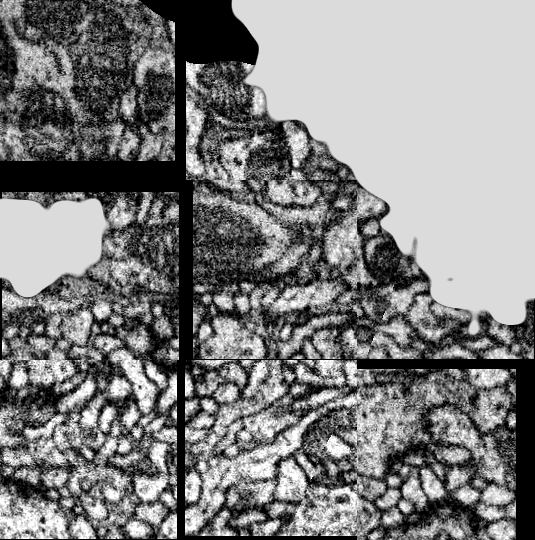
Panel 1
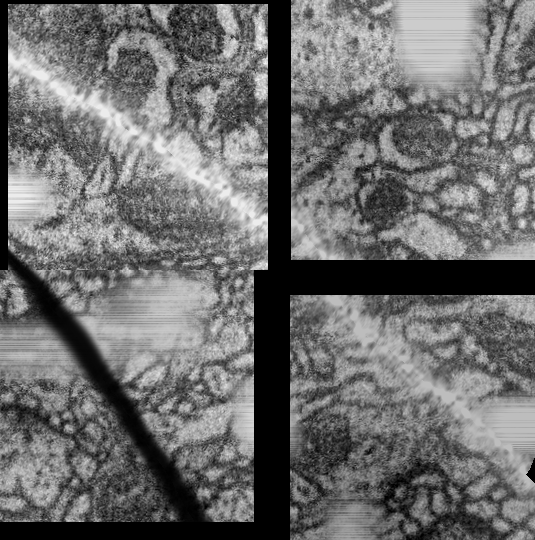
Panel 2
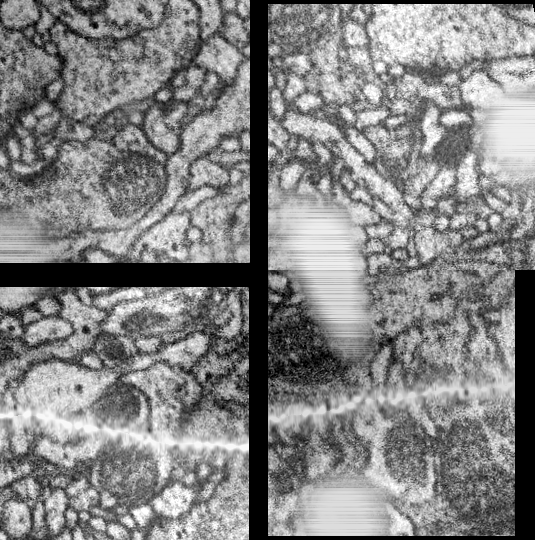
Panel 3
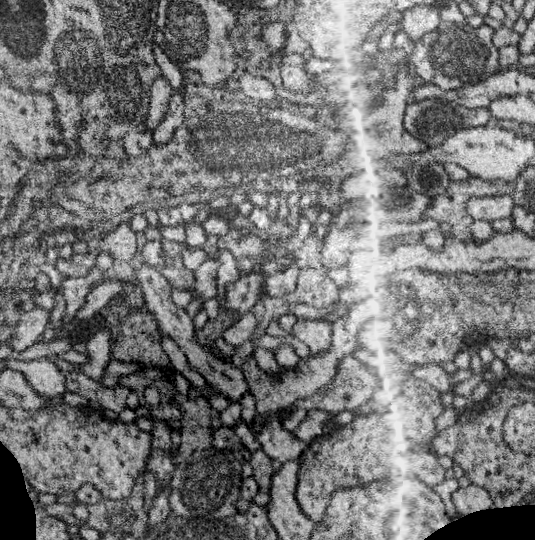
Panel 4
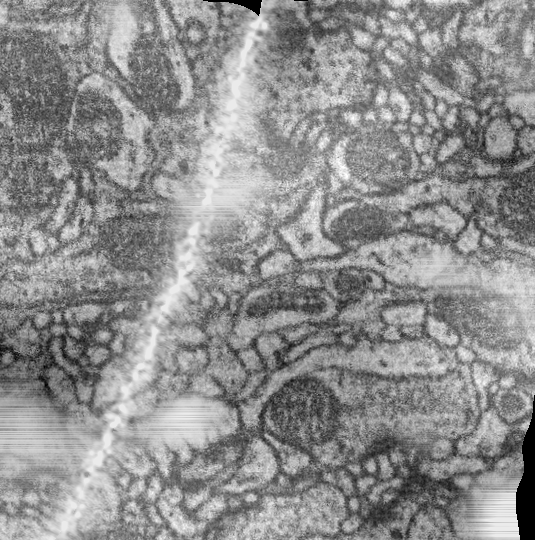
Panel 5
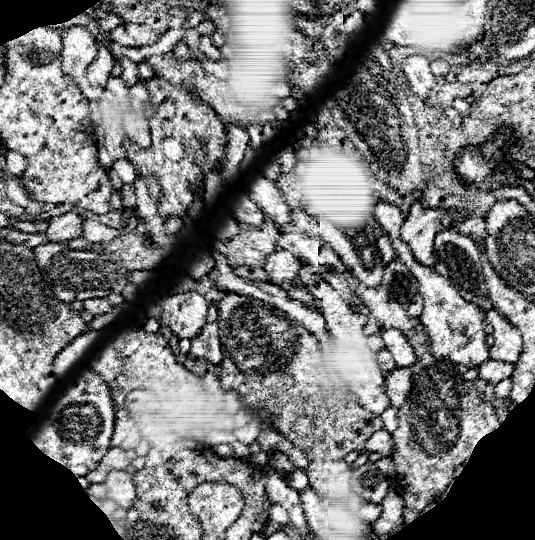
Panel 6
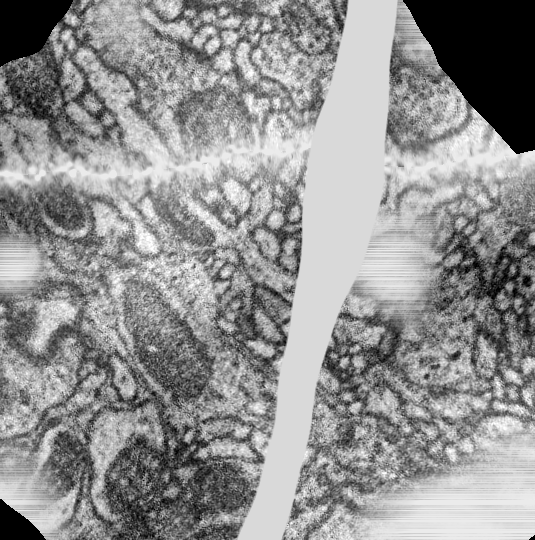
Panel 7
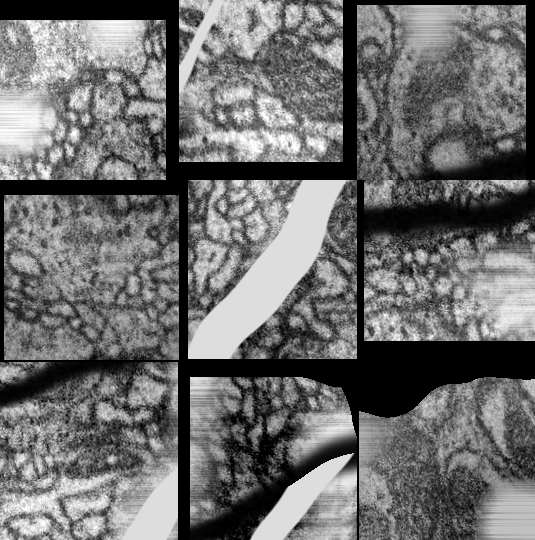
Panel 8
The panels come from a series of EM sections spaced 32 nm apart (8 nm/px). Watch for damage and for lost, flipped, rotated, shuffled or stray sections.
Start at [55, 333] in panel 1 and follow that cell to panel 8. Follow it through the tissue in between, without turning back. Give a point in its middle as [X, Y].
[386, 280]

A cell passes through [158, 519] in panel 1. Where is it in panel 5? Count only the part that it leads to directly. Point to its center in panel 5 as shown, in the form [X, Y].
[138, 487]

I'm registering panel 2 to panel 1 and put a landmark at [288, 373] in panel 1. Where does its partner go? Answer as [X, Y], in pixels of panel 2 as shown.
[249, 323]

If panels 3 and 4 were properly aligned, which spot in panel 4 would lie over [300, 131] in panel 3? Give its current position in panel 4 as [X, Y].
[229, 372]

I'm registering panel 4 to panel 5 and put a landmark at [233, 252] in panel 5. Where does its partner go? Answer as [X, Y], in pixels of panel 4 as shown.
[320, 173]

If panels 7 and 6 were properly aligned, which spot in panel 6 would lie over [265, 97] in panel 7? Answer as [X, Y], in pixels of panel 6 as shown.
[197, 354]

